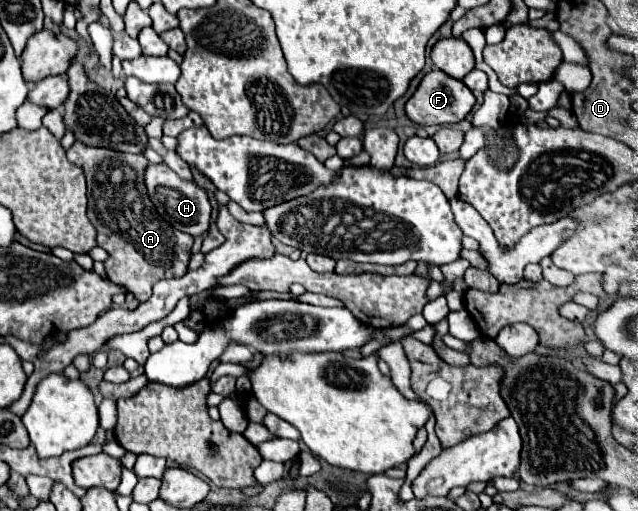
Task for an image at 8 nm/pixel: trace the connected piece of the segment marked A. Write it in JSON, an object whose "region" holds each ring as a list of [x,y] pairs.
{"region":[[[80,142],[68,150],[68,160],[78,164],[88,182],[88,218],[94,224],[98,246],[108,252],[104,262],[112,282],[124,284],[140,302],[152,294],[152,284],[162,278],[186,274],[192,236],[172,228],[160,218],[144,186],[144,168],[148,160],[140,154],[124,154],[104,148],[90,148]]]}

